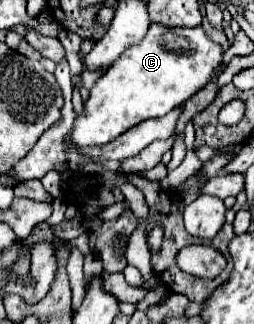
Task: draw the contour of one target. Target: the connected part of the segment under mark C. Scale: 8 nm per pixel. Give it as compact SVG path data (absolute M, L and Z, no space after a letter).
M151 24L145 38L137 46L125 50L91 88L85 110L75 120L71 132L73 144L79 148L103 146L143 120L165 116L203 90L221 64L223 50L205 34L203 26L169 28Z

